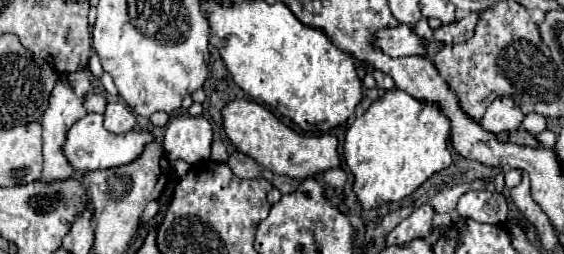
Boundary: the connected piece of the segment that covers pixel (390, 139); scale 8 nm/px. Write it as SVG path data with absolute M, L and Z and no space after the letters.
M389 89L357 117L343 143L345 163L355 175L353 191L365 209L387 201L401 201L411 195L433 173L451 165L447 149L451 123L437 103L419 101L403 89Z

